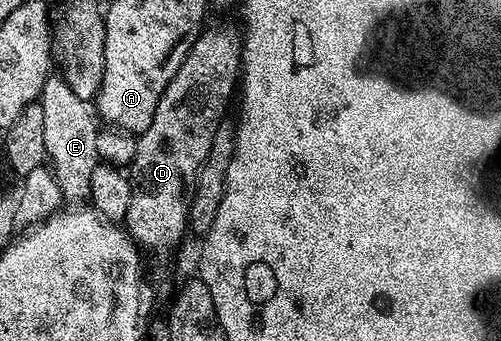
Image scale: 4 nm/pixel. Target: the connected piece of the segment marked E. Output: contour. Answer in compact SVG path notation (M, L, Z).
M49 76L40 92L38 103L43 113L43 131L45 132L45 152L50 169L56 175L61 192L65 199L84 200L93 193L90 188L90 176L94 168L101 165L97 141L100 134L97 115L93 107L83 102L70 88L62 76Z

